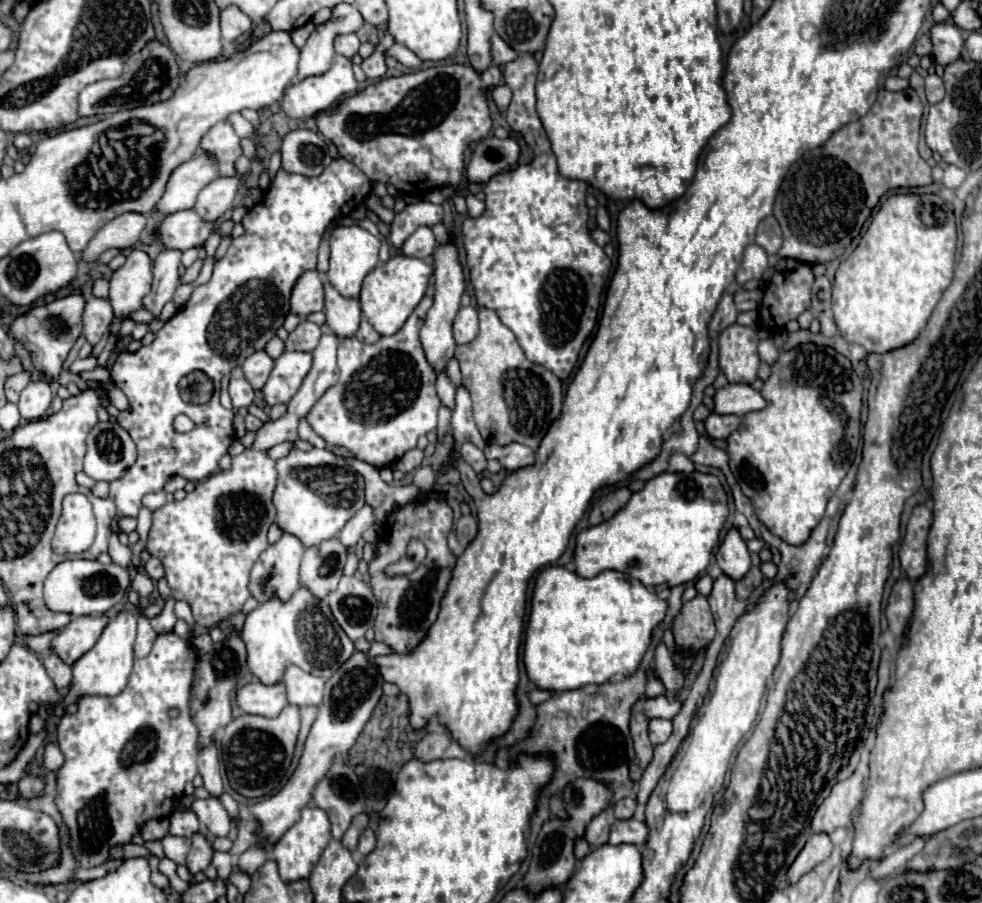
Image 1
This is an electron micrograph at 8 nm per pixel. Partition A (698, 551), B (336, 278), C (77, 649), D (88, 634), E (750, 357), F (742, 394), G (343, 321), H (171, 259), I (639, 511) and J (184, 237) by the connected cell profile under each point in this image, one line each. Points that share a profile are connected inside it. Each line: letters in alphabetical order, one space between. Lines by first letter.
A I
B
C D
E
F
G
H
J

